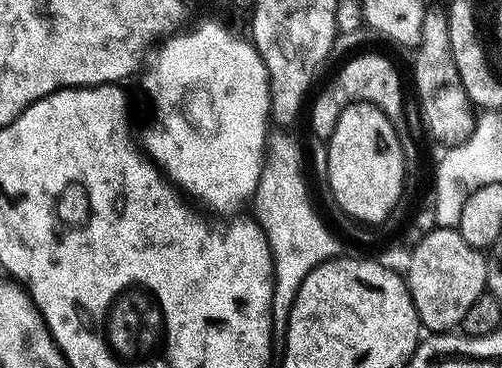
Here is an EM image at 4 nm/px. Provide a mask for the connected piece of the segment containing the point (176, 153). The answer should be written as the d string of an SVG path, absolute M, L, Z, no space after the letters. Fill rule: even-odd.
M203 21L200 25L195 25L192 29L187 29L184 33L175 31L170 34L150 54L146 62L143 73L143 89L147 92L147 97L151 100L151 118L147 121L147 126L143 129L143 143L141 139L141 149L144 154L161 170L164 177L171 182L176 190L188 193L195 201L200 201L207 209L212 209L215 213L235 213L243 204L250 202L255 196L255 188L261 179L261 171L265 164L267 146L269 144L269 132L267 127L272 124L270 111L270 76L267 74L266 63L262 61L261 55L248 40L239 33L234 33L227 25L222 25L219 21Z

